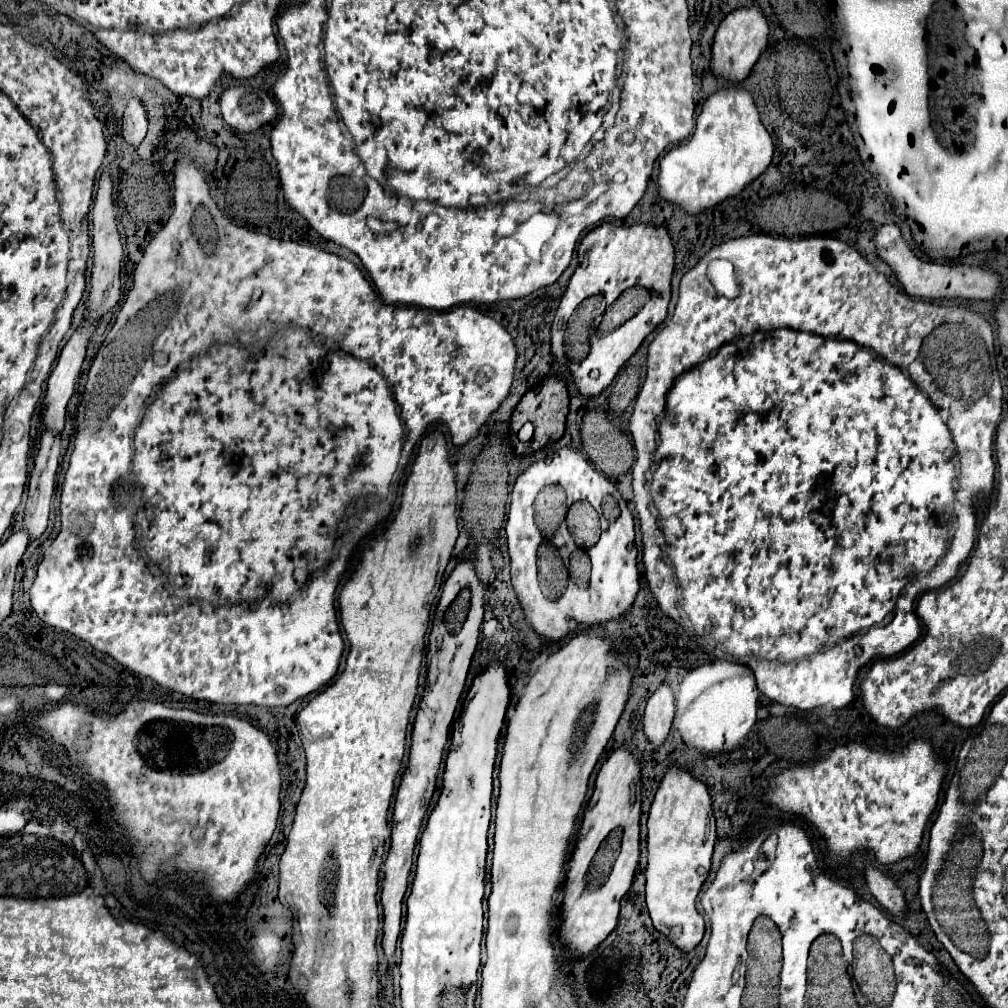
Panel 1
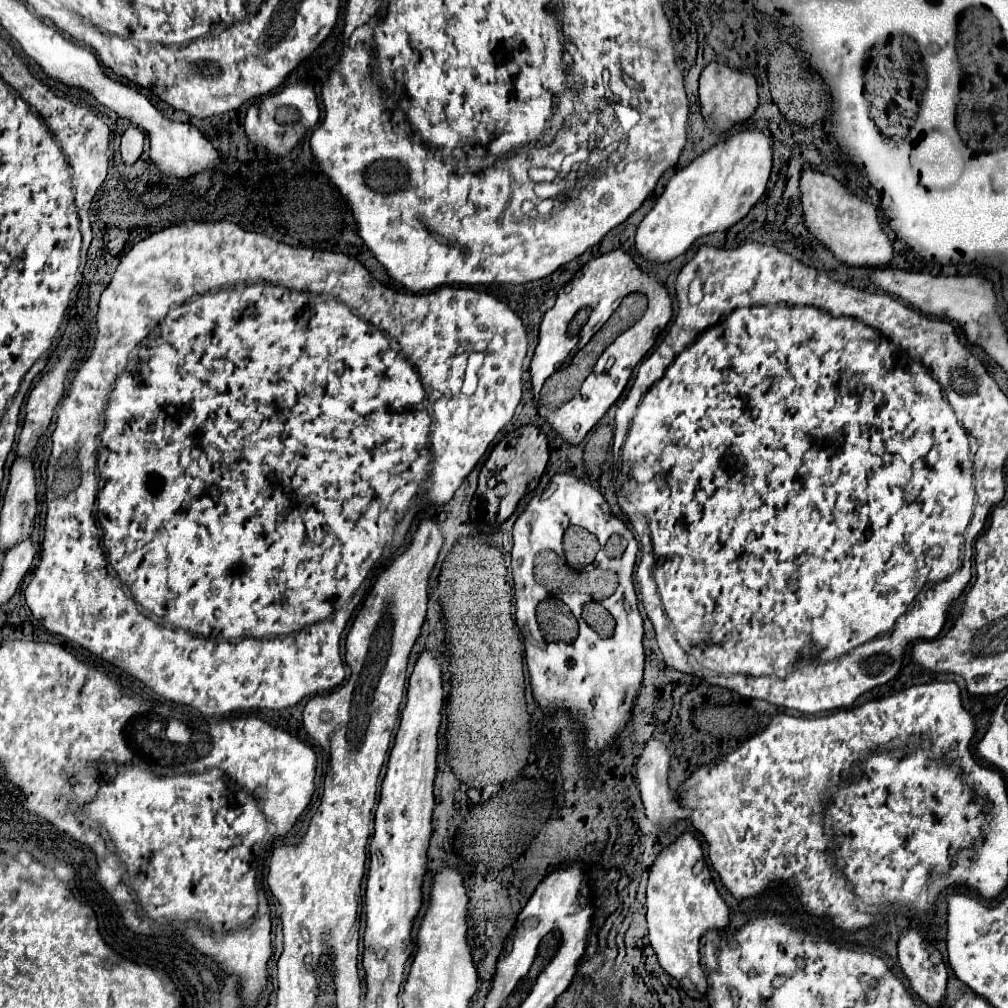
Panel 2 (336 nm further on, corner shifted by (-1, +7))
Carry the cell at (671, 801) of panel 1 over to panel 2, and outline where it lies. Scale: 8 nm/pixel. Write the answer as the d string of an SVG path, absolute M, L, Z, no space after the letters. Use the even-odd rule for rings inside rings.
M683 833L657 855L647 885L647 925L649 941L661 967L679 981L691 999L705 999L707 983L699 965L701 937L709 931L725 929L729 925L729 909L715 889L701 843L693 833Z

